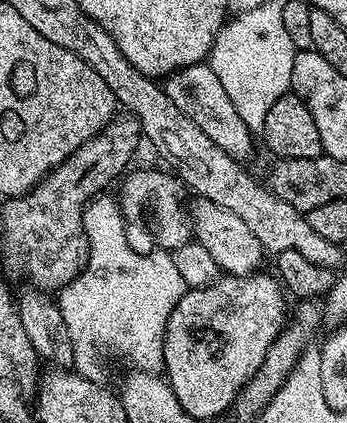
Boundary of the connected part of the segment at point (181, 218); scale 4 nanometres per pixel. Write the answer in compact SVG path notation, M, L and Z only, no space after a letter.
M138 169L127 172L121 178L122 190L116 193L116 200L122 206L122 215L127 222L142 221L144 228L150 232L157 248L173 251L192 240L192 222L188 205L182 202L184 186L173 172L161 173L158 169Z

